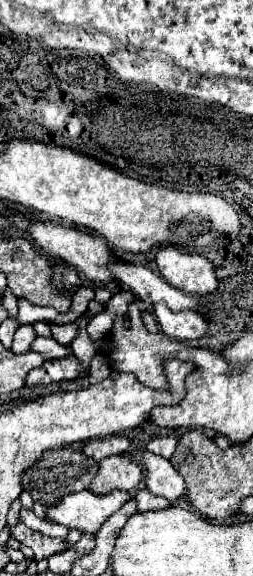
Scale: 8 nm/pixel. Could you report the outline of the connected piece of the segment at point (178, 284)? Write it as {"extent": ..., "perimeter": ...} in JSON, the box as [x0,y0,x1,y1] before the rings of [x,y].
{"extent":[155,246,217,294],"perimeter":[[[161,246],[155,256],[159,274],[175,288],[187,294],[209,294],[217,288],[213,264],[197,254],[177,252],[173,246]]]}

